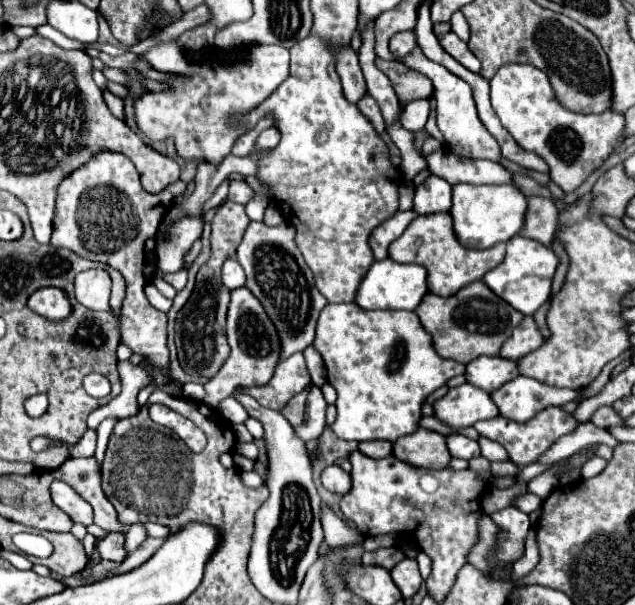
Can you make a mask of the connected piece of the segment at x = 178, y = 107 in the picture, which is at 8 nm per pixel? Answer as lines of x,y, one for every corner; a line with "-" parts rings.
174,41
148,51
146,57
158,71
182,73
184,79
172,81
174,91
170,93
146,93
134,101
140,131
150,141
172,137
178,155
194,161
206,159
214,165
230,153
234,141
242,135
240,129
230,125
230,119
260,105
288,77
290,65
290,53
280,45
254,45
248,59
234,65
220,65
214,57
202,63
188,63

